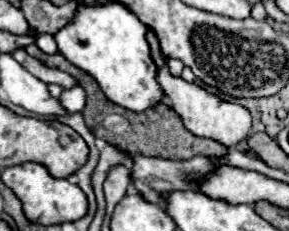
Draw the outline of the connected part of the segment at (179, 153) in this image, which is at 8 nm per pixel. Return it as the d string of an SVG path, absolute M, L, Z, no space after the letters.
M35 44L27 46L25 50L33 58L41 60L45 66L59 68L59 70L71 74L73 78L77 78L77 84L87 92L87 106L83 108L83 116L85 116L85 122L87 122L89 130L95 134L95 138L103 138L109 144L119 146L123 152L127 152L127 154L143 154L143 156L161 156L161 158L171 158L171 160L187 160L187 158L193 158L193 156L219 158L219 156L225 156L229 152L219 142L215 142L211 138L199 138L199 136L191 134L189 130L185 130L185 126L181 122L181 116L177 116L175 110L171 110L167 104L165 106L161 104L161 108L157 106L157 122L155 122L151 118L151 112L149 112L149 116L147 116L147 112L145 114L137 114L137 112L129 112L129 110L113 104L113 102L109 102L105 98L105 94L99 90L97 82L87 72L83 72L77 66L73 66L67 58L57 60L55 56L49 56L49 54L41 52Z

